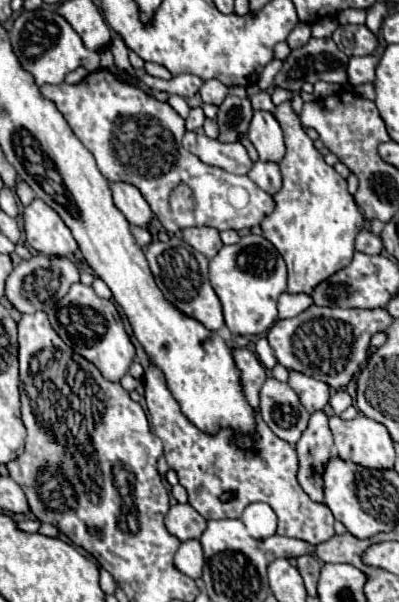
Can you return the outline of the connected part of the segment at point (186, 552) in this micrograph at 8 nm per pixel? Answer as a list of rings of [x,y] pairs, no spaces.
[[[197,539],[191,541],[183,541],[177,555],[175,555],[175,565],[179,571],[183,571],[185,575],[197,579],[201,577],[201,569],[203,569],[203,549],[201,543]]]

